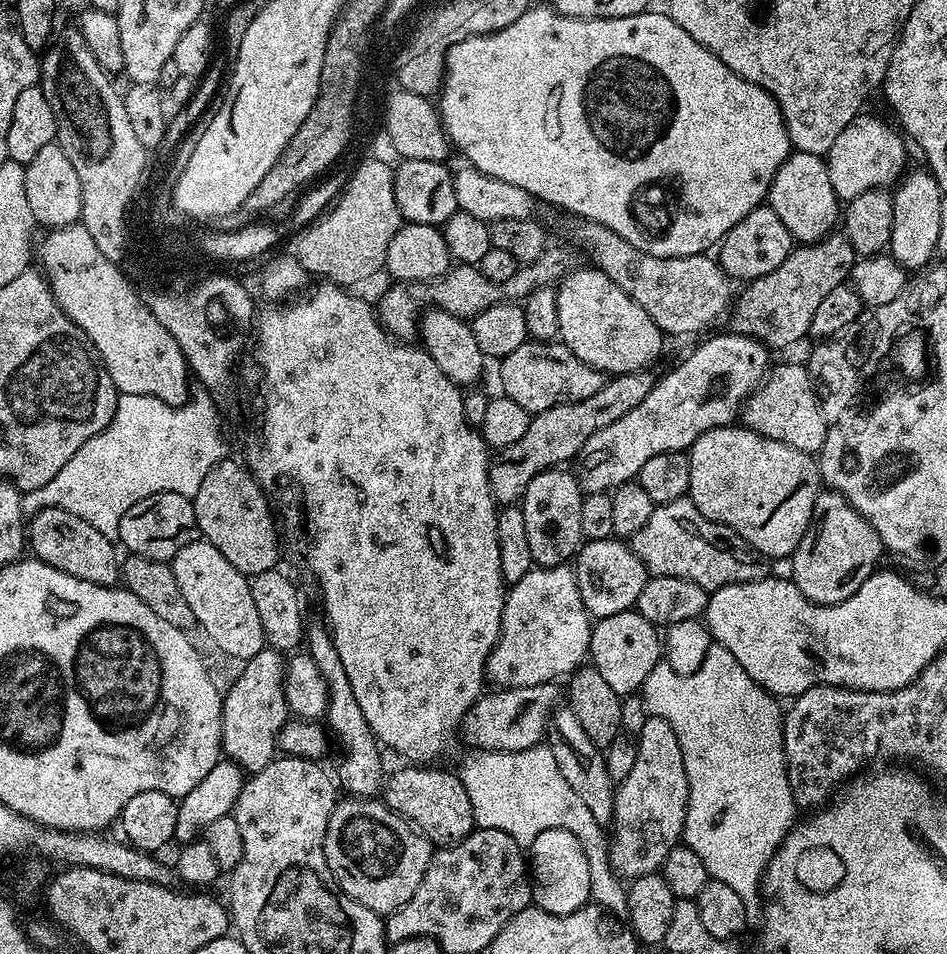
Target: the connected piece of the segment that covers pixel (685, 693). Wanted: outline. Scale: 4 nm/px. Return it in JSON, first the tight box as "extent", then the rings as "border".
{"extent":[642,643,798,925],"border":[[[718,643],[709,647],[702,666],[689,676],[674,674],[667,662],[656,664],[646,678],[642,695],[644,711],[670,722],[678,734],[678,746],[682,746],[688,779],[683,843],[702,858],[702,866],[706,866],[711,879],[726,882],[726,886],[732,887],[738,898],[742,898],[749,925],[759,925],[764,918],[764,871],[798,820],[784,753],[784,717],[782,708],[776,705],[779,704],[777,697],[758,686],[754,678],[742,670],[738,658]]]}

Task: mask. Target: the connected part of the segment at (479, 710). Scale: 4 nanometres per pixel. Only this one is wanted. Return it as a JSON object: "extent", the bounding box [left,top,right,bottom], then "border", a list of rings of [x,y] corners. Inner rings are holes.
{"extent":[458,683,560,752],"border":[[[555,683],[521,688],[502,688],[485,691],[466,710],[458,736],[472,750],[482,752],[517,752],[537,747],[545,739],[560,692]]]}

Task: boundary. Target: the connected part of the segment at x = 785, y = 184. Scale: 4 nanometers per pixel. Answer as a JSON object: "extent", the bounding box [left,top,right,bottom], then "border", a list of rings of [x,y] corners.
{"extent":[767,151,842,244],"border":[[[793,151],[786,162],[778,166],[778,174],[774,174],[768,191],[767,203],[774,214],[782,218],[782,226],[790,230],[793,241],[800,244],[812,244],[829,235],[842,216],[842,202],[834,194],[834,186],[830,186],[827,159],[805,152]]]}

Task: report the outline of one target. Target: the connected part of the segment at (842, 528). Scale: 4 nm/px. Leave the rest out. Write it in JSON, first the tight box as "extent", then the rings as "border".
{"extent":[792,490,882,604],"border":[[[822,490],[814,502],[814,514],[802,542],[792,552],[792,581],[815,604],[846,602],[877,571],[882,545],[874,526],[849,506],[848,499],[835,490]]]}

